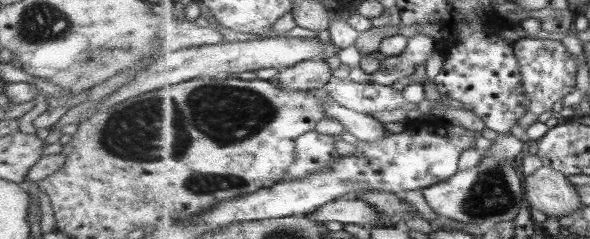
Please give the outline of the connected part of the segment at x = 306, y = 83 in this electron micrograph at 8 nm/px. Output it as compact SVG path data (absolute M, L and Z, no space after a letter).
M307 60L294 67L280 70L276 79L277 84L283 89L310 91L325 88L333 77L334 72L325 60Z

